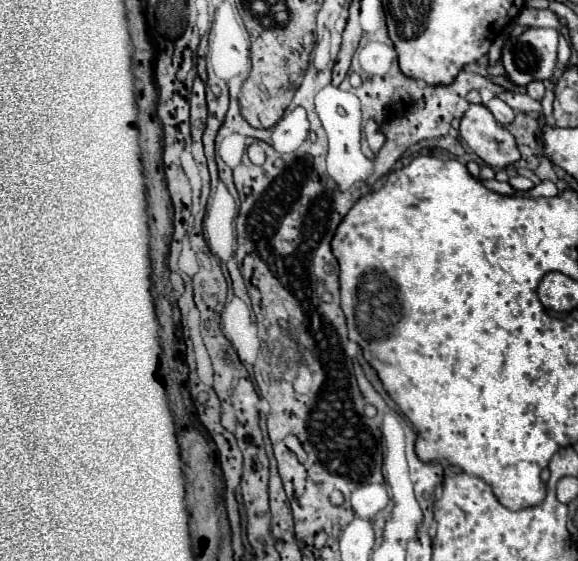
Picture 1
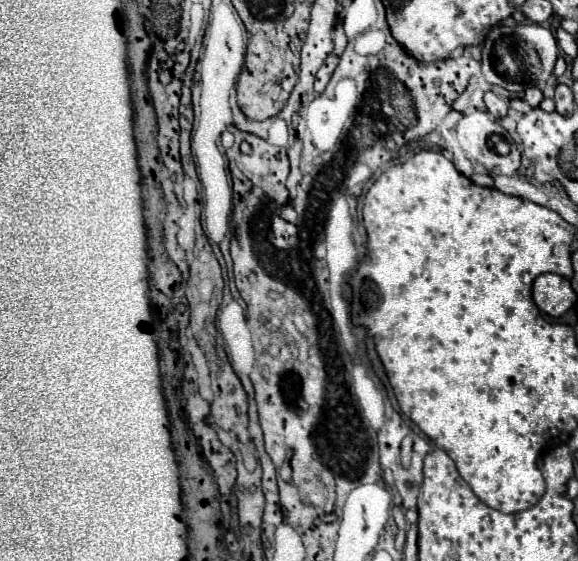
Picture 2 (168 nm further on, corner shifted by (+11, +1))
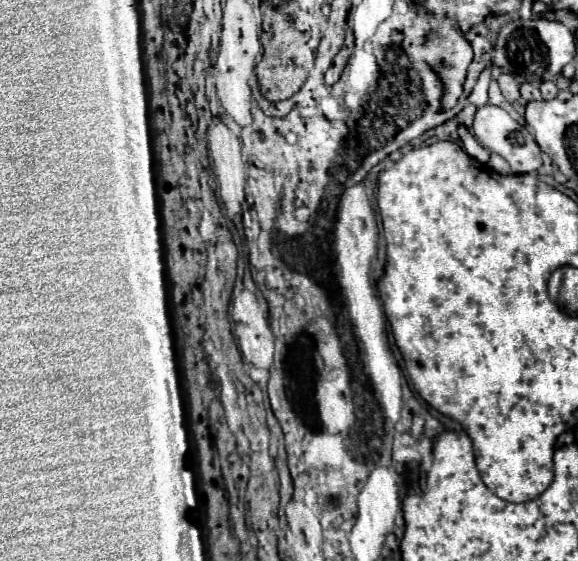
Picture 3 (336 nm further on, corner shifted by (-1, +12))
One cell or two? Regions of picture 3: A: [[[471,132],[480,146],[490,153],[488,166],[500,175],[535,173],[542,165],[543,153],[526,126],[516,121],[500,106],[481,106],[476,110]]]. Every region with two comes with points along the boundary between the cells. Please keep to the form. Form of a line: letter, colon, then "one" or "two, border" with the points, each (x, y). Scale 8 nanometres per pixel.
A: two, border (491, 153), (497, 153), (513, 172)

